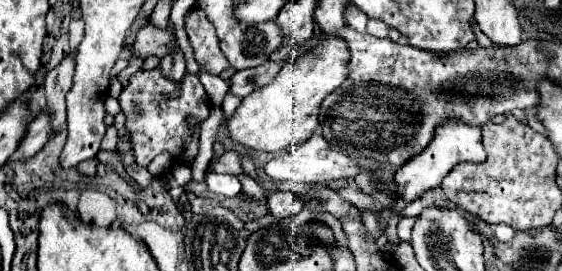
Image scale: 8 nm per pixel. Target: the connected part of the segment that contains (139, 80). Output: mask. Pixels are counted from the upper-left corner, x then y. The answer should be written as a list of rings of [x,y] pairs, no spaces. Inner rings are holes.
[[[159,69],[153,71],[137,71],[129,79],[129,87],[123,89],[119,97],[121,109],[127,115],[127,129],[131,131],[133,155],[137,165],[147,167],[155,155],[161,151],[169,151],[175,157],[187,157],[191,161],[199,151],[199,125],[195,131],[187,129],[187,117],[197,117],[199,123],[209,115],[209,97],[199,81],[199,75],[185,75],[183,83],[177,85],[161,75]],[[181,89],[181,97],[169,97],[171,91]]]

